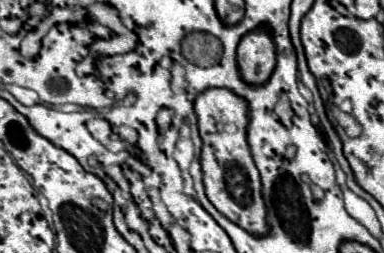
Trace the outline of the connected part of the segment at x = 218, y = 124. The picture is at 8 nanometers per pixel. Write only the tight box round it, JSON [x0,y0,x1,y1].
[195,87,267,235]

